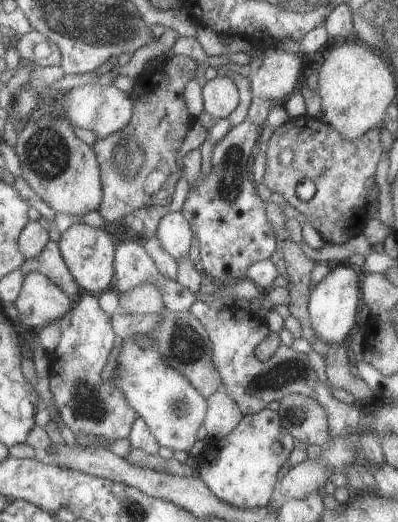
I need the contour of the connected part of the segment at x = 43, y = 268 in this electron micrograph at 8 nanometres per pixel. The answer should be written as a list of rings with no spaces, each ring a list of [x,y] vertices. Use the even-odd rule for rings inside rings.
[[[49,241],[35,258],[25,259],[16,270],[22,273],[40,272],[72,300],[81,293],[78,284],[67,270],[56,242]]]

